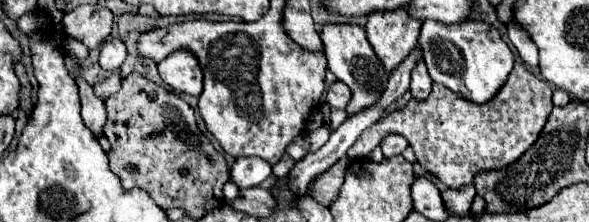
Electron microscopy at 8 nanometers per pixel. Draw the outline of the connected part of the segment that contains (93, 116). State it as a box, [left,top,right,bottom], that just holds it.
[76,76,106,136]

